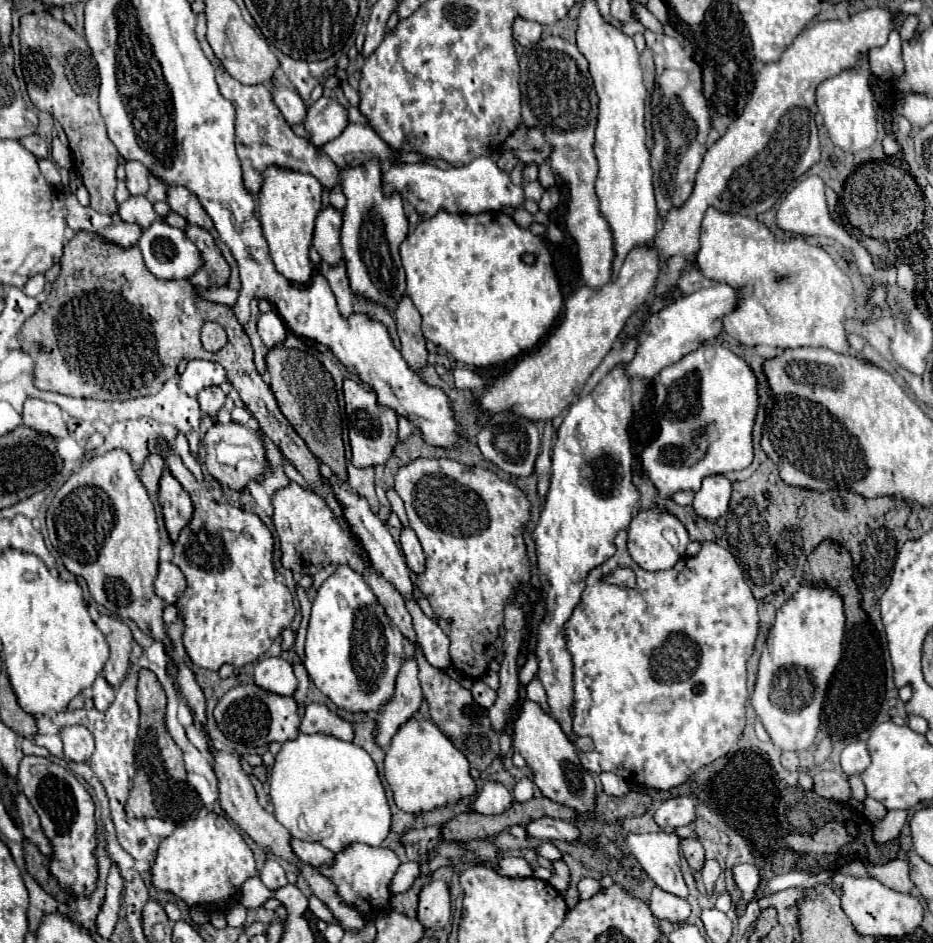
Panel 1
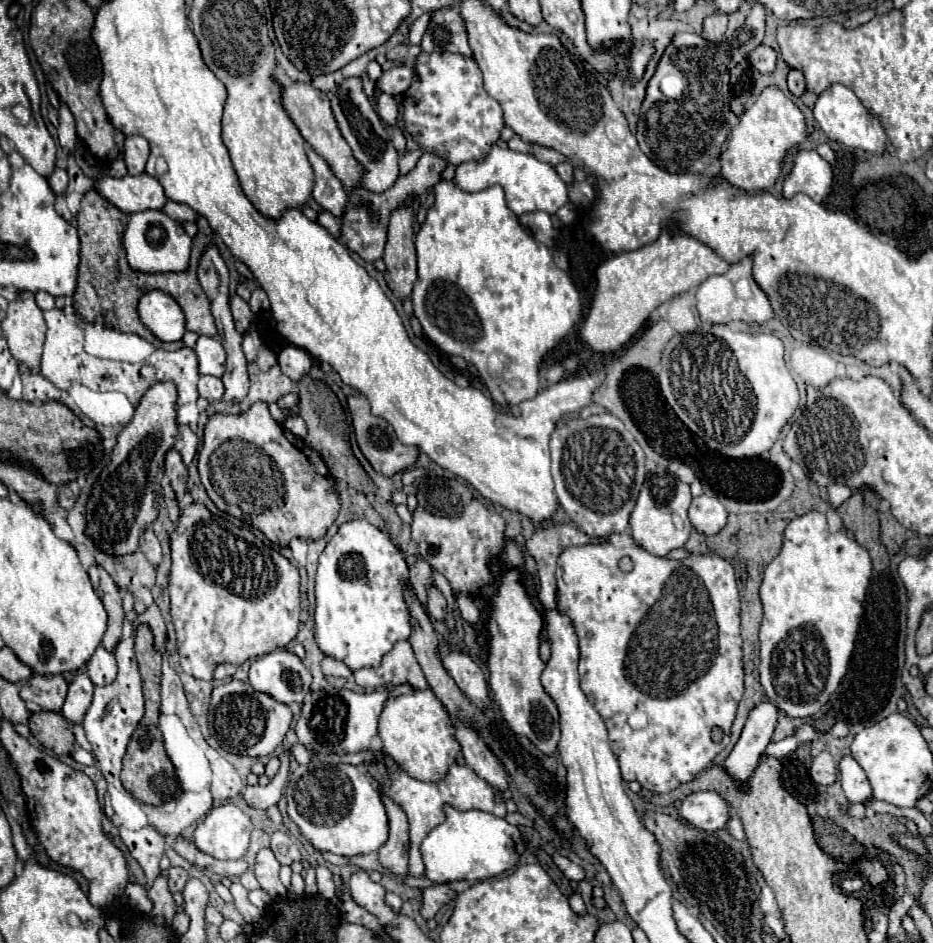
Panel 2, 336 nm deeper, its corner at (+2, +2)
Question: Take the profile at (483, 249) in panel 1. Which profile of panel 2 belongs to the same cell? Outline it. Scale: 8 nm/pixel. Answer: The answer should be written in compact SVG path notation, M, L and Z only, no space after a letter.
M439 180L433 188L435 192L435 202L433 206L429 208L427 212L427 218L425 222L419 226L419 232L415 236L415 248L417 248L417 282L415 282L415 288L413 288L413 294L411 294L411 300L413 300L413 308L415 308L415 316L417 320L421 322L423 326L423 332L427 334L427 338L437 344L443 352L447 354L457 354L457 356L463 356L469 364L473 364L477 370L479 370L479 376L483 378L487 390L489 390L489 396L495 404L497 410L503 410L511 416L519 416L521 414L521 402L525 400L531 400L535 398L537 394L537 388L539 388L539 364L543 360L543 356L561 340L565 338L575 322L581 318L581 298L579 298L579 292L573 284L573 280L569 278L569 274L561 268L555 266L553 262L553 256L551 256L551 250L537 242L533 236L529 236L517 216L507 208L505 204L505 198L503 198L503 190L501 186L491 186L491 188L485 188L481 192L475 192L475 194L469 194L469 192L463 192L463 190L457 190L457 186L453 186L453 182L447 182L447 180Z

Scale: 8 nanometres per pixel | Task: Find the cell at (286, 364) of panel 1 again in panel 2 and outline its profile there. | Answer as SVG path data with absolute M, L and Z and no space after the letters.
M303 376L297 382L297 396L299 396L299 416L307 424L307 436L305 444L313 448L323 462L329 468L331 478L337 478L339 482L345 482L349 488L363 492L363 494L373 494L377 488L373 480L367 476L367 472L361 468L359 460L351 452L349 444L349 426L347 426L347 416L343 412L343 406L339 404L335 392L321 380L313 380L311 376Z

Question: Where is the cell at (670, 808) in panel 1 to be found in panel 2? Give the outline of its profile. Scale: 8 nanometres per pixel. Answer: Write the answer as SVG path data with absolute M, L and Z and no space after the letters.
M693 792L681 802L681 818L691 826L713 832L727 824L729 806L717 792Z

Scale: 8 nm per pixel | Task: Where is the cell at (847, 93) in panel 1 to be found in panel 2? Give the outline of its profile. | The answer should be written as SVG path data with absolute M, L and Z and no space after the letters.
M843 84L829 86L815 102L813 106L815 120L819 122L821 130L835 142L845 144L849 148L861 148L869 154L883 154L887 150L887 136L881 124L875 120L875 116L861 104L861 100L855 96L855 92Z

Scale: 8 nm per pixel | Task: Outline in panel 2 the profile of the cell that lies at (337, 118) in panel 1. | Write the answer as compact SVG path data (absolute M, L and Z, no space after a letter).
M391 68L381 74L381 78L375 82L375 86L385 94L403 94L413 80L413 68Z

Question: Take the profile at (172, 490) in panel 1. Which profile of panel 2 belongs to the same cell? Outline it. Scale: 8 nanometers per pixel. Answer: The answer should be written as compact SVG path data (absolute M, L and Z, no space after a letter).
M169 450L167 458L165 458L165 474L171 480L171 488L177 496L177 500L181 500L187 490L187 466L183 464L177 450Z

